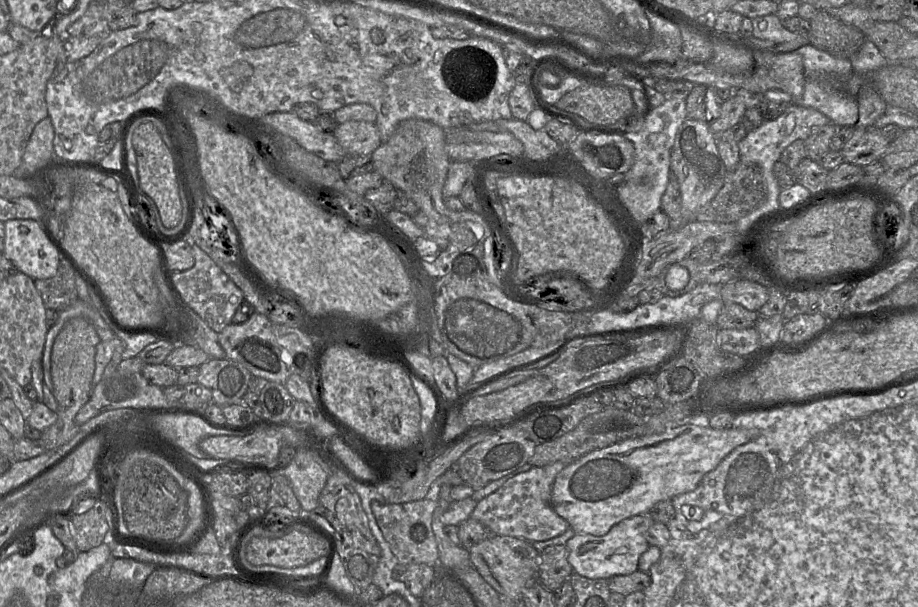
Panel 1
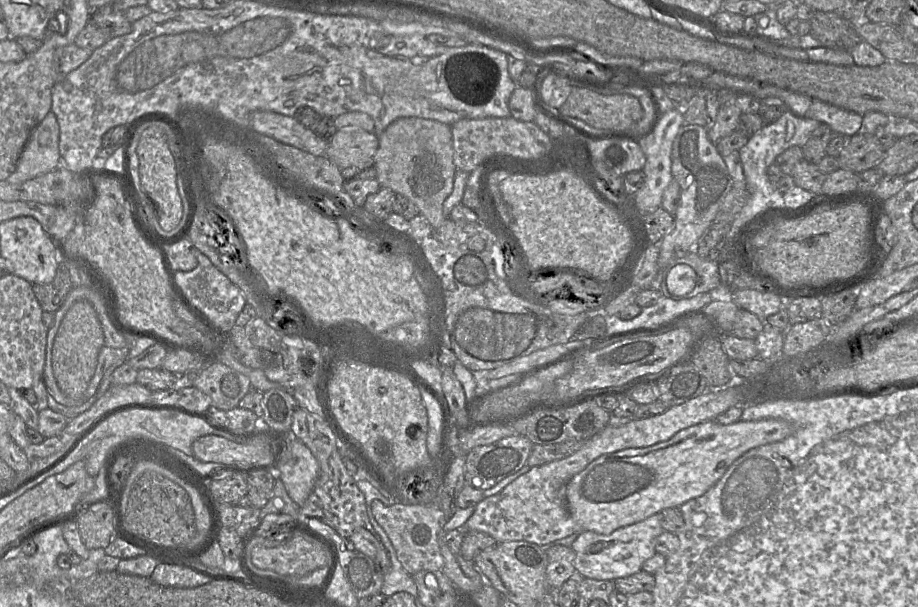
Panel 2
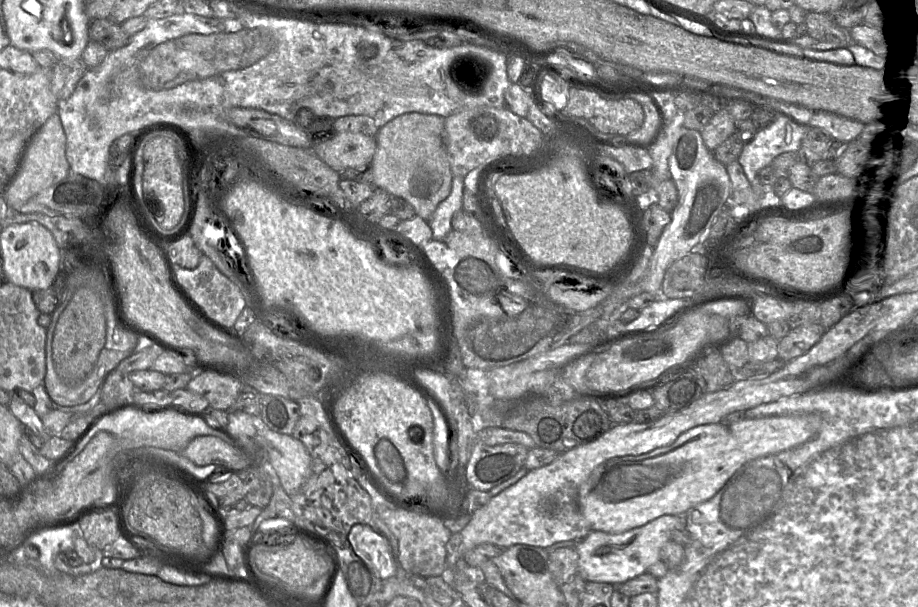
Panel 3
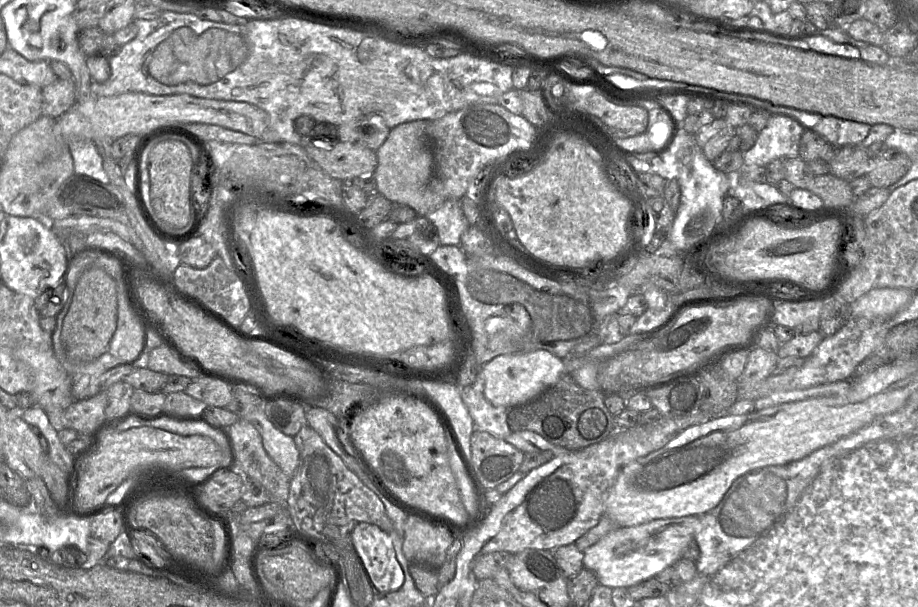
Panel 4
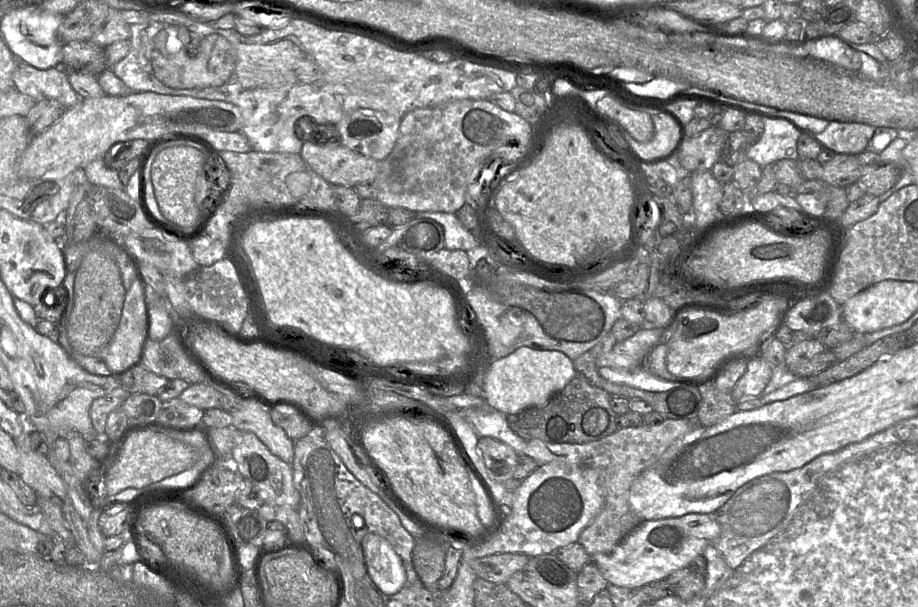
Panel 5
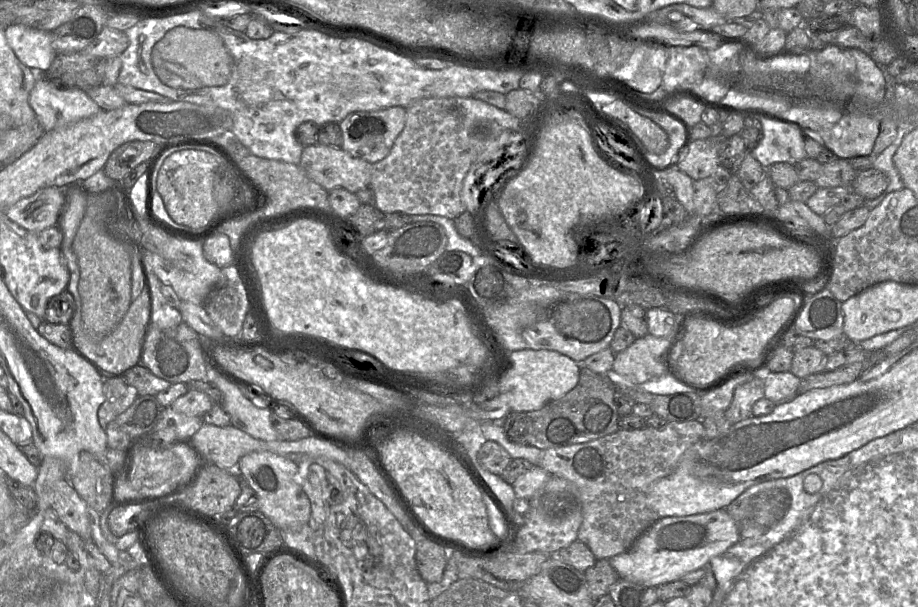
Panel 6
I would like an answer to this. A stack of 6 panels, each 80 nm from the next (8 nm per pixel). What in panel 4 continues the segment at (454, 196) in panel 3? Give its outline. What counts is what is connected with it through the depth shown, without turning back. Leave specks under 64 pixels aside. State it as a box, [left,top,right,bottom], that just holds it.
[426,199,470,245]

